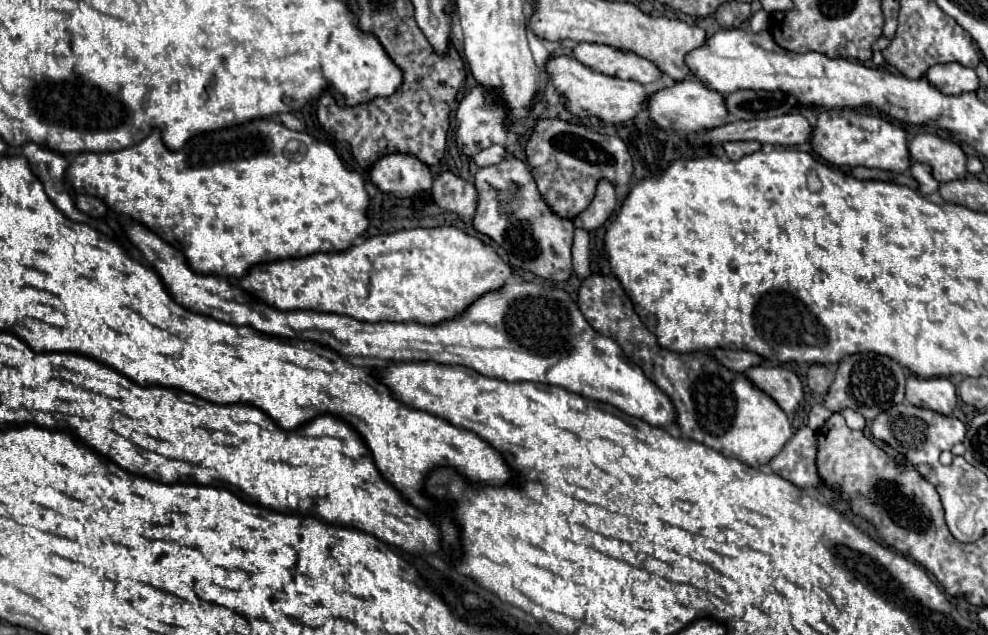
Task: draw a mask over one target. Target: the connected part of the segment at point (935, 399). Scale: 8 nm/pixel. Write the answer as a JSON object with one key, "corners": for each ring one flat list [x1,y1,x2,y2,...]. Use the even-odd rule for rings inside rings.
{"corners":[[907,377,907,393,905,399,911,405,937,411,941,415,951,415,957,405,955,385,947,377,923,379,923,377]]}

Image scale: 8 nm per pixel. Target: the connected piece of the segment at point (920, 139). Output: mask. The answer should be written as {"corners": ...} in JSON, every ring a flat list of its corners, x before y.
{"corners":[[917,135,909,141,911,157,919,163,927,163,933,169,933,177,939,183,967,177,967,155,963,149,939,135]]}

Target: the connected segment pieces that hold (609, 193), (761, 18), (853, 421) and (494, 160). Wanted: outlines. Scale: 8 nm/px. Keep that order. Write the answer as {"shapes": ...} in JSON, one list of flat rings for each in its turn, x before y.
{"shapes":[[[601,181,597,185,595,199,583,213,579,213,573,219,573,225,581,229,597,229,611,217,613,209,615,209,615,187,609,181]],[[761,9,761,11,757,11,751,19,749,19,749,29,753,31,753,33,759,33,759,31,763,31,765,27,767,27,767,13]],[[841,409,839,411,843,417,845,417,845,421,847,421,847,425,851,427,851,429,865,429,865,419,859,415,859,413,855,413,853,409]],[[491,145,483,151,479,151,473,161,477,163,477,167,489,167,489,165,497,165,499,161,503,161,505,157,505,149,501,145]]]}

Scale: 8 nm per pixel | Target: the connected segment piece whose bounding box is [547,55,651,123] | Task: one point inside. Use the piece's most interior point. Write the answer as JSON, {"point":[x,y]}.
{"point":[612,100]}

